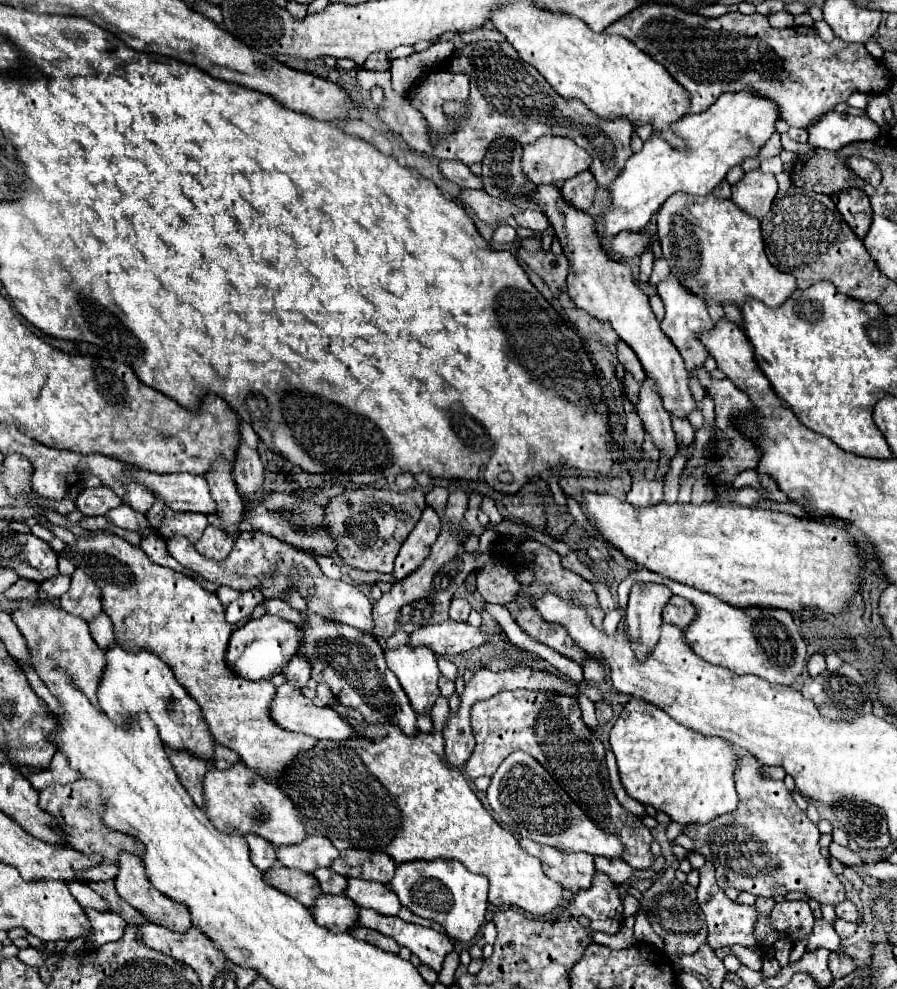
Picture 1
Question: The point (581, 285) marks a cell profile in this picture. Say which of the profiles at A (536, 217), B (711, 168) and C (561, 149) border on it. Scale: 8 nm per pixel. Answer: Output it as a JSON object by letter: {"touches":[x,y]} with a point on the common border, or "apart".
{"A":{"touches":[545,215]},"B":{"touches":[597,230]},"C":{"touches":[545,183]}}

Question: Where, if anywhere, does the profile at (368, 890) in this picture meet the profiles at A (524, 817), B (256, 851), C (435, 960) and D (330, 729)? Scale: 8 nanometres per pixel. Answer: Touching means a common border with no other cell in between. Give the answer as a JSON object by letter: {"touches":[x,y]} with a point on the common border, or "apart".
{"A":"apart","B":"apart","C":{"touches":[378,912]},"D":"apart"}

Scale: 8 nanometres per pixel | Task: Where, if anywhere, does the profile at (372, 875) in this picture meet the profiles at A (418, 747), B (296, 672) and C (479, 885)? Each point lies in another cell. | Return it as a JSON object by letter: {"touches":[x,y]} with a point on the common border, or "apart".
{"A":{"touches":[378,851]},"B":"apart","C":{"touches":[394,874]}}

